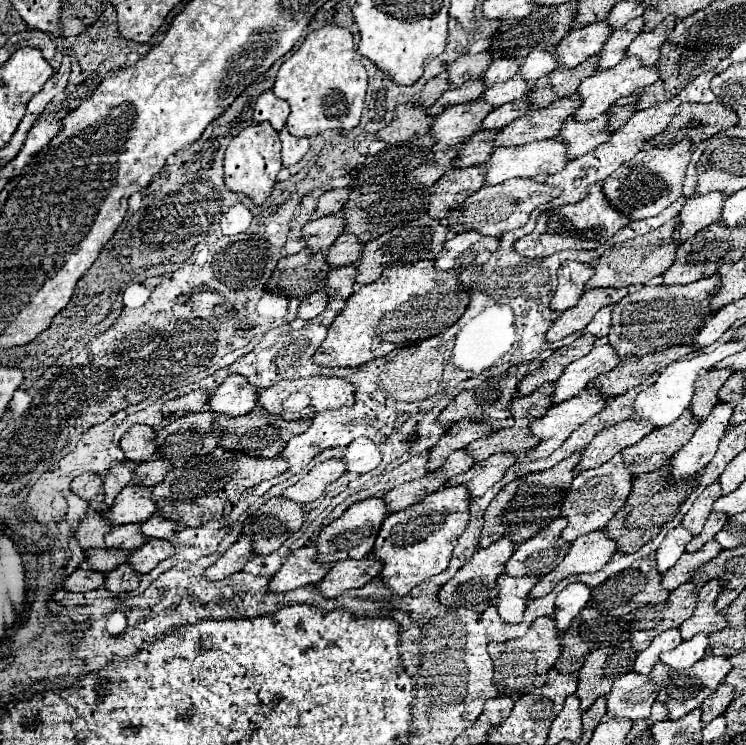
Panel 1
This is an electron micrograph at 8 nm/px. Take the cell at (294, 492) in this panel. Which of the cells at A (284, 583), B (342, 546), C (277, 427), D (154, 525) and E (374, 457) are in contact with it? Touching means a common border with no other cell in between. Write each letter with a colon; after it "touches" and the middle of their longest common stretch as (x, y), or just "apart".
A: apart
B: apart
C: apart
D: apart
E: touches (344, 464)

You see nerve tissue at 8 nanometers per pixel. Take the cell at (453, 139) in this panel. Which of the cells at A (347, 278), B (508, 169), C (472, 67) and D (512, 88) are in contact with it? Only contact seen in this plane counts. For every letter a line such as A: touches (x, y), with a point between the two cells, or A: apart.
A: apart
B: apart
C: apart
D: touches (488, 102)

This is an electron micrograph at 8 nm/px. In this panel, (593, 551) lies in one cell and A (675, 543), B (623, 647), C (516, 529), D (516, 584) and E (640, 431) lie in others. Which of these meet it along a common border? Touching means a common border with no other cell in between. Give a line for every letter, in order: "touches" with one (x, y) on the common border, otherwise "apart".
A: apart
B: touches (611, 560)
C: apart
D: touches (535, 585)
E: apart

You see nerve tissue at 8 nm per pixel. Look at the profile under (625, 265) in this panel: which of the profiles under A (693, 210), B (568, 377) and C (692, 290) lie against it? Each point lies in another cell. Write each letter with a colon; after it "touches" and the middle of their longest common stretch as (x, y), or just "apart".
A: touches (675, 229)
B: apart
C: touches (637, 286)

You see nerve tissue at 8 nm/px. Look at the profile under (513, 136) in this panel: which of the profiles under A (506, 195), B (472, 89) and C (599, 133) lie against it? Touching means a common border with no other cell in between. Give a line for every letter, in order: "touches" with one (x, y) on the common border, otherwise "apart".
A: apart
B: apart
C: touches (563, 127)

